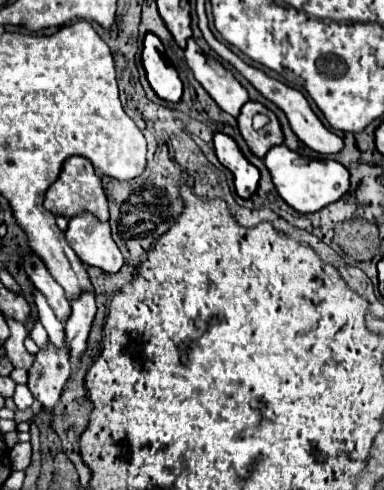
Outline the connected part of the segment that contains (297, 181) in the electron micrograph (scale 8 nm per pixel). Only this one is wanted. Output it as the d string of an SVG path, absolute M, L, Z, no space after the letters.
M284 143L274 145L266 157L264 157L266 167L272 173L272 181L280 193L280 197L296 211L300 213L314 213L320 211L322 207L338 201L348 189L350 189L350 173L348 169L338 163L338 161L308 161L304 165L298 165L298 155L290 151Z

